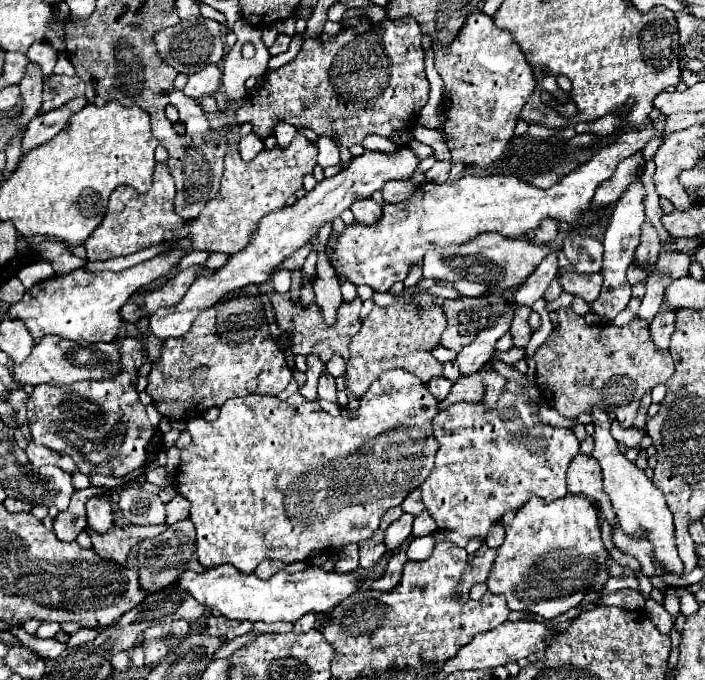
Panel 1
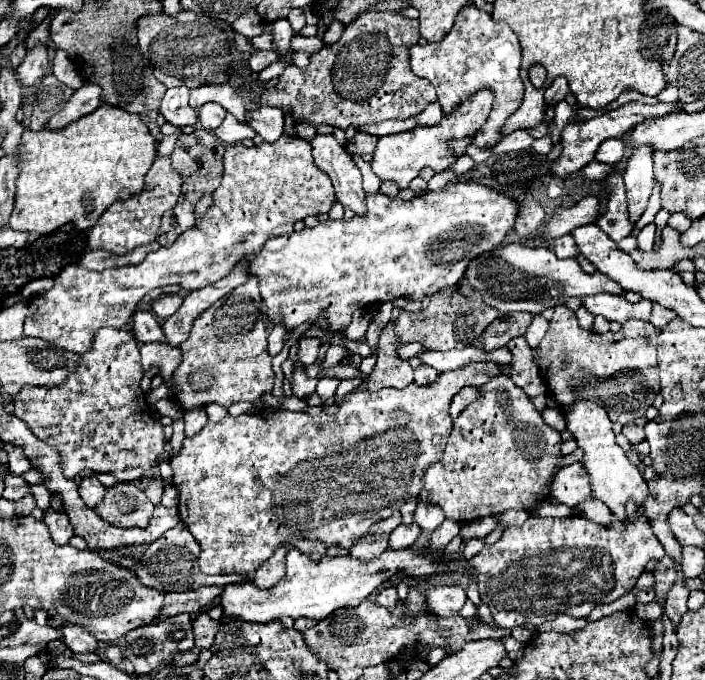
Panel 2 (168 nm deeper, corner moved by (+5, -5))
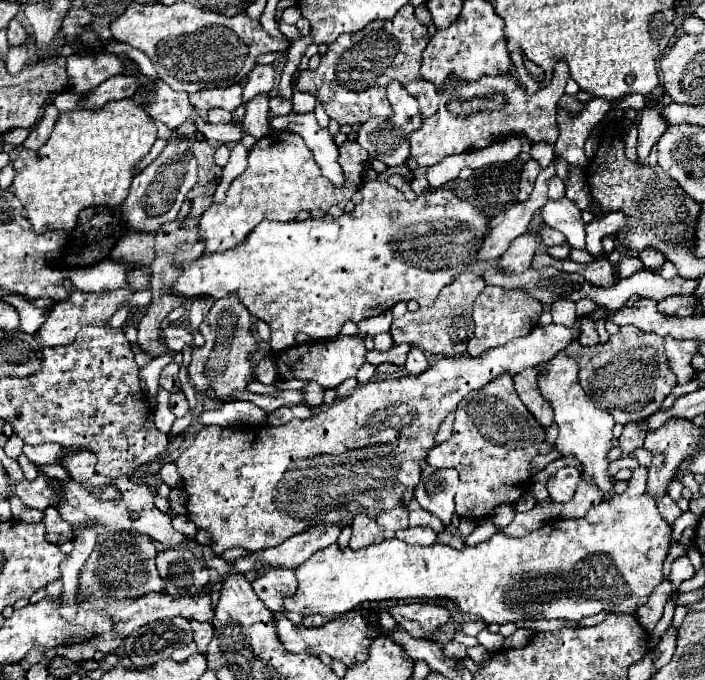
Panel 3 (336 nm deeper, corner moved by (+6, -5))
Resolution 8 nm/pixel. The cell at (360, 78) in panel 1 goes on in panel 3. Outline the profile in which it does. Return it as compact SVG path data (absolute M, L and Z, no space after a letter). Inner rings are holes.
M405 5L389 21L373 21L357 33L343 33L329 45L321 57L321 65L311 71L295 71L291 85L303 93L309 93L321 101L325 113L339 125L365 123L371 117L391 117L391 105L385 97L385 87L391 81L399 81L417 101L421 117L431 117L437 111L439 93L419 75L421 49L427 45L427 27L413 15L413 5Z

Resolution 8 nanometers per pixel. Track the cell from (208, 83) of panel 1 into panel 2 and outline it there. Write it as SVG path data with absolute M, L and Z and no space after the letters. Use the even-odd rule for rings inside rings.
M224 83L224 85L202 85L196 89L190 89L190 107L200 109L204 103L218 103L226 111L230 111L238 121L244 119L244 103L240 97L240 89Z

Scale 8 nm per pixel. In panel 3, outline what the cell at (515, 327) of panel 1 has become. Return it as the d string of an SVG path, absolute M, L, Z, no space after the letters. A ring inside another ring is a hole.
M521 371L513 377L513 381L515 381L517 395L525 403L525 407L537 417L537 421L541 421L545 427L549 427L553 423L553 409L539 393L537 371Z

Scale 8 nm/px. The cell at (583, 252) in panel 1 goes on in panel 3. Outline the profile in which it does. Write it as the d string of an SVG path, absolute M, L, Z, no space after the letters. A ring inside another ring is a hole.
M541 225L541 227L543 227L543 233L545 233L545 245L547 245L547 247L563 245L563 243L565 243L565 235L563 235L563 233L559 233L559 231L551 229L551 227L545 227L545 225Z

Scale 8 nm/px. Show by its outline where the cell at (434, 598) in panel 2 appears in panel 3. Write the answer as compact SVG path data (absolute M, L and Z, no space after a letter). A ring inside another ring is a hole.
M427 601L397 605L391 607L389 613L395 617L397 625L415 639L423 639L425 633L433 633L439 625L447 623L451 617L451 611L445 605L435 605Z

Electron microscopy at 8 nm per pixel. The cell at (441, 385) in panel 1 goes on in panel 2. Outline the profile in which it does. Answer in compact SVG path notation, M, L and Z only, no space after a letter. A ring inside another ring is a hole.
M422 365L422 367L418 367L418 369L414 371L414 381L416 381L418 385L428 385L428 383L432 383L436 377L438 377L438 371L432 369L430 365Z

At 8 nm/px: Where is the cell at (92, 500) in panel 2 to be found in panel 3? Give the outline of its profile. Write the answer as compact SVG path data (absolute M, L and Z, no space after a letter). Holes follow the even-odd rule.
M63 449L63 459L65 459L65 467L75 483L85 485L95 475L93 453L85 453L83 449L81 449L81 453L69 453L67 449Z

